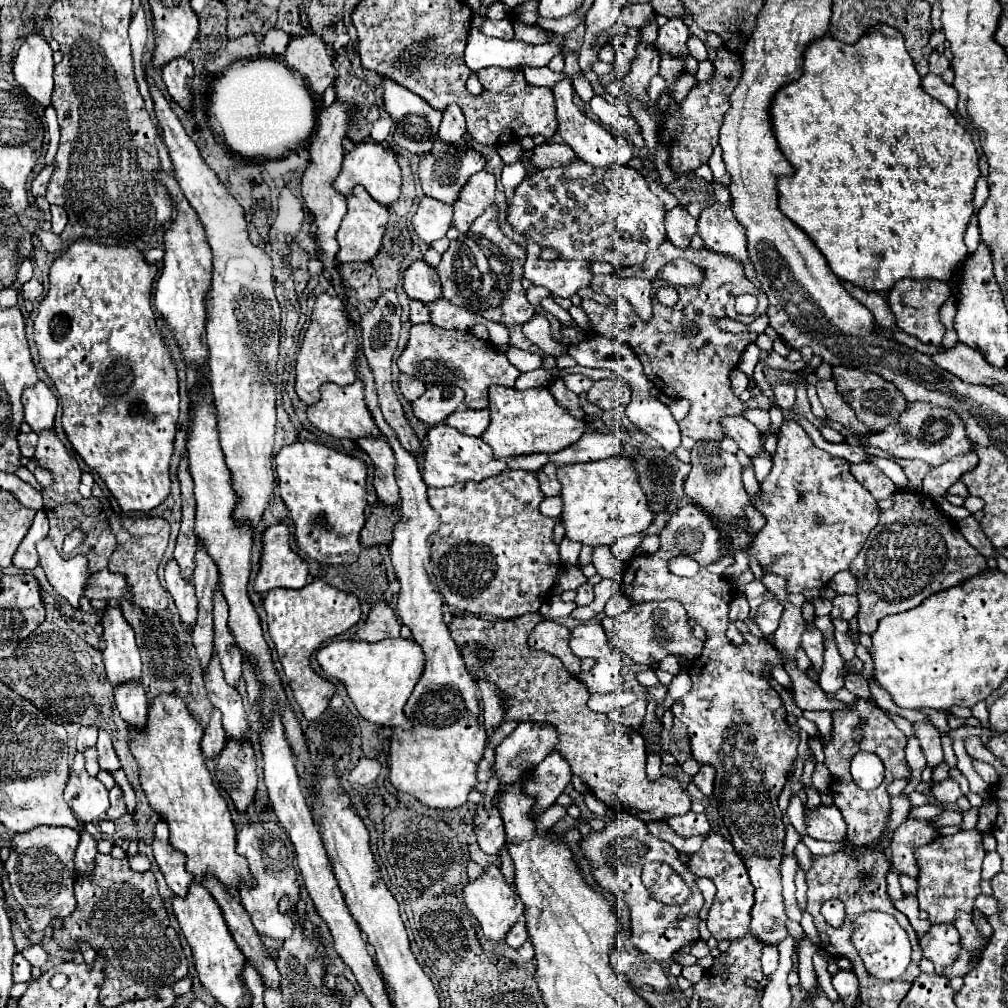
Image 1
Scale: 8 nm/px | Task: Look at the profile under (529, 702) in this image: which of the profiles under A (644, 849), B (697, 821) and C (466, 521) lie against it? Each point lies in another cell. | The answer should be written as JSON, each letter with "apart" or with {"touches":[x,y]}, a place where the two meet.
{"A":{"touches":[632,815]},"B":{"touches":[677,814]},"C":{"touches":[496,618]}}

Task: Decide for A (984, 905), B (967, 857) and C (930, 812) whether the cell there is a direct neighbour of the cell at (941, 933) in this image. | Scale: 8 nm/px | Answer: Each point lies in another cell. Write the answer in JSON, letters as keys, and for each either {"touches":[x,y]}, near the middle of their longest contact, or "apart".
{"A":"apart","B":{"touches":[943,923]},"C":"apart"}

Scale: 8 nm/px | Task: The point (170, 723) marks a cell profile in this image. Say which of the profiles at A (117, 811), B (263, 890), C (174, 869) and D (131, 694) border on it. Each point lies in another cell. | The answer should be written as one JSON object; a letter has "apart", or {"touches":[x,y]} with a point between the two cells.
{"A":"apart","B":{"touches":[247,866]},"C":{"touches":[177,849]},"D":{"touches":[145,722]}}

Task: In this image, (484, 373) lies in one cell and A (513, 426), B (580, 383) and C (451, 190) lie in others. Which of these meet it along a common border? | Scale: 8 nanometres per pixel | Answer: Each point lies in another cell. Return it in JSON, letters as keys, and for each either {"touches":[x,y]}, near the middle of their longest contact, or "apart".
{"A":{"touches":[492,386]},"B":"apart","C":"apart"}

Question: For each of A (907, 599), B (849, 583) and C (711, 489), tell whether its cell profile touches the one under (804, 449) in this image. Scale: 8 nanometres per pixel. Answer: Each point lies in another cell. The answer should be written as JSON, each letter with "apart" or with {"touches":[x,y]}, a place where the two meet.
{"A":{"touches":[866,540]},"B":{"touches":[836,574]},"C":{"touches":[762,515]}}

